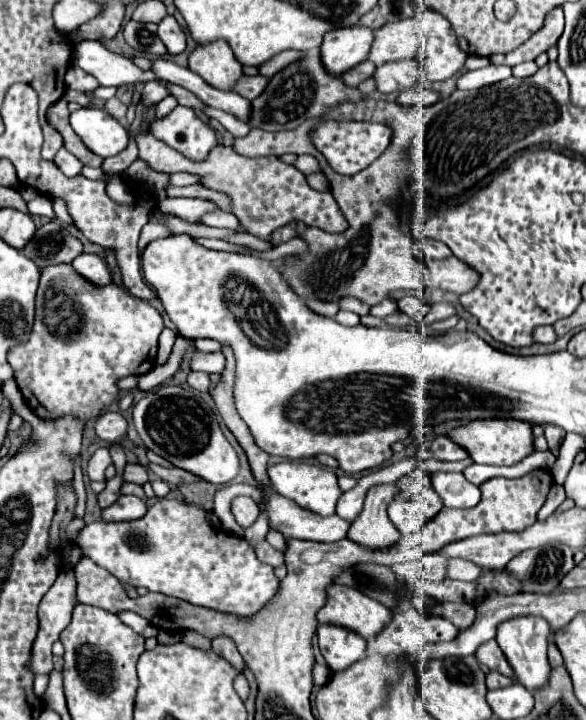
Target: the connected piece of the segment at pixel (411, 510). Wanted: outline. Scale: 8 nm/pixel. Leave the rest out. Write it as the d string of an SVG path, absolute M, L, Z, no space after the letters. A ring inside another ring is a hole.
M416 467L412 473L398 479L400 499L394 499L388 507L388 517L402 535L416 533L426 521L438 515L442 501L432 489L430 475ZM408 499L408 501L402 501Z

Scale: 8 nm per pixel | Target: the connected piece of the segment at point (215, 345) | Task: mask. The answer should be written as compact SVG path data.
M196 339L194 341L196 349L202 353L212 353L212 351L222 351L222 343L214 341L214 339Z

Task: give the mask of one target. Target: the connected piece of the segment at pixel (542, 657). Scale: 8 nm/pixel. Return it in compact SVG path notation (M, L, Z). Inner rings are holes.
M518 617L512 621L504 621L498 627L498 635L496 641L500 645L500 649L504 651L510 667L516 673L516 681L520 685L524 685L530 693L538 693L538 689L544 689L548 685L552 667L548 661L548 635L550 635L550 627L546 625L546 621L542 617Z

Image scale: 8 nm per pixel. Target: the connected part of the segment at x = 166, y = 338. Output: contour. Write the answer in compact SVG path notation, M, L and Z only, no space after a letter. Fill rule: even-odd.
M164 327L162 329L162 333L160 333L160 349L158 349L158 361L156 363L166 363L166 359L168 359L168 355L170 355L170 351L172 351L172 345L174 345L174 339L176 339L176 333L172 331L172 329L168 329L168 327Z

